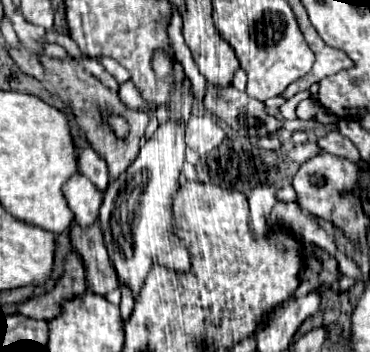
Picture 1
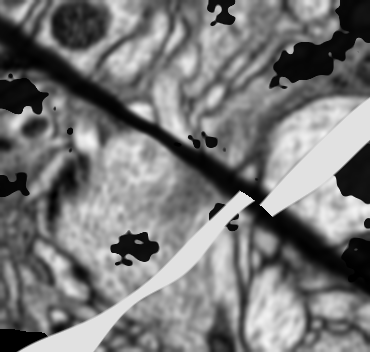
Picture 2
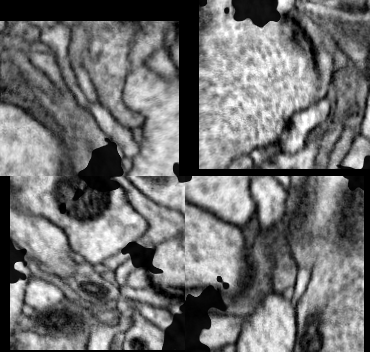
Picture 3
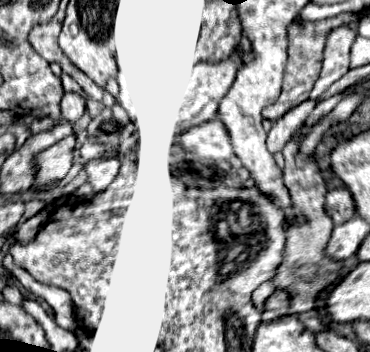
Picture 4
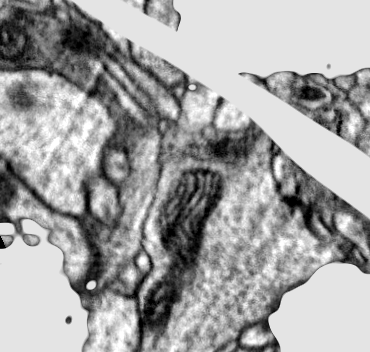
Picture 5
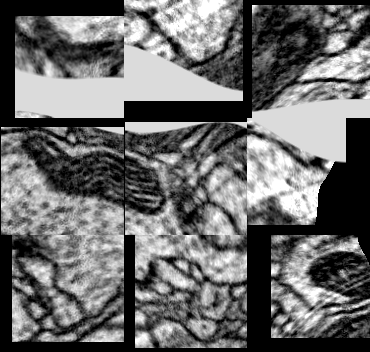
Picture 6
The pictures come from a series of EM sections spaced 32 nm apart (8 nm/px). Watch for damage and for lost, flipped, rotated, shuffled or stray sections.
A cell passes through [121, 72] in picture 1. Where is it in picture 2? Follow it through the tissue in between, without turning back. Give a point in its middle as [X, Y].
[240, 61]

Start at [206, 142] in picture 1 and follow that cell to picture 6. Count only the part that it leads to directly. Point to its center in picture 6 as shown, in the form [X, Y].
[217, 230]

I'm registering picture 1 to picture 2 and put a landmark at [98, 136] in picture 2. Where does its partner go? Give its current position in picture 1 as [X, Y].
[253, 192]

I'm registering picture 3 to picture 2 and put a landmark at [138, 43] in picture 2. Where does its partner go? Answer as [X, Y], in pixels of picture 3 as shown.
[28, 220]

